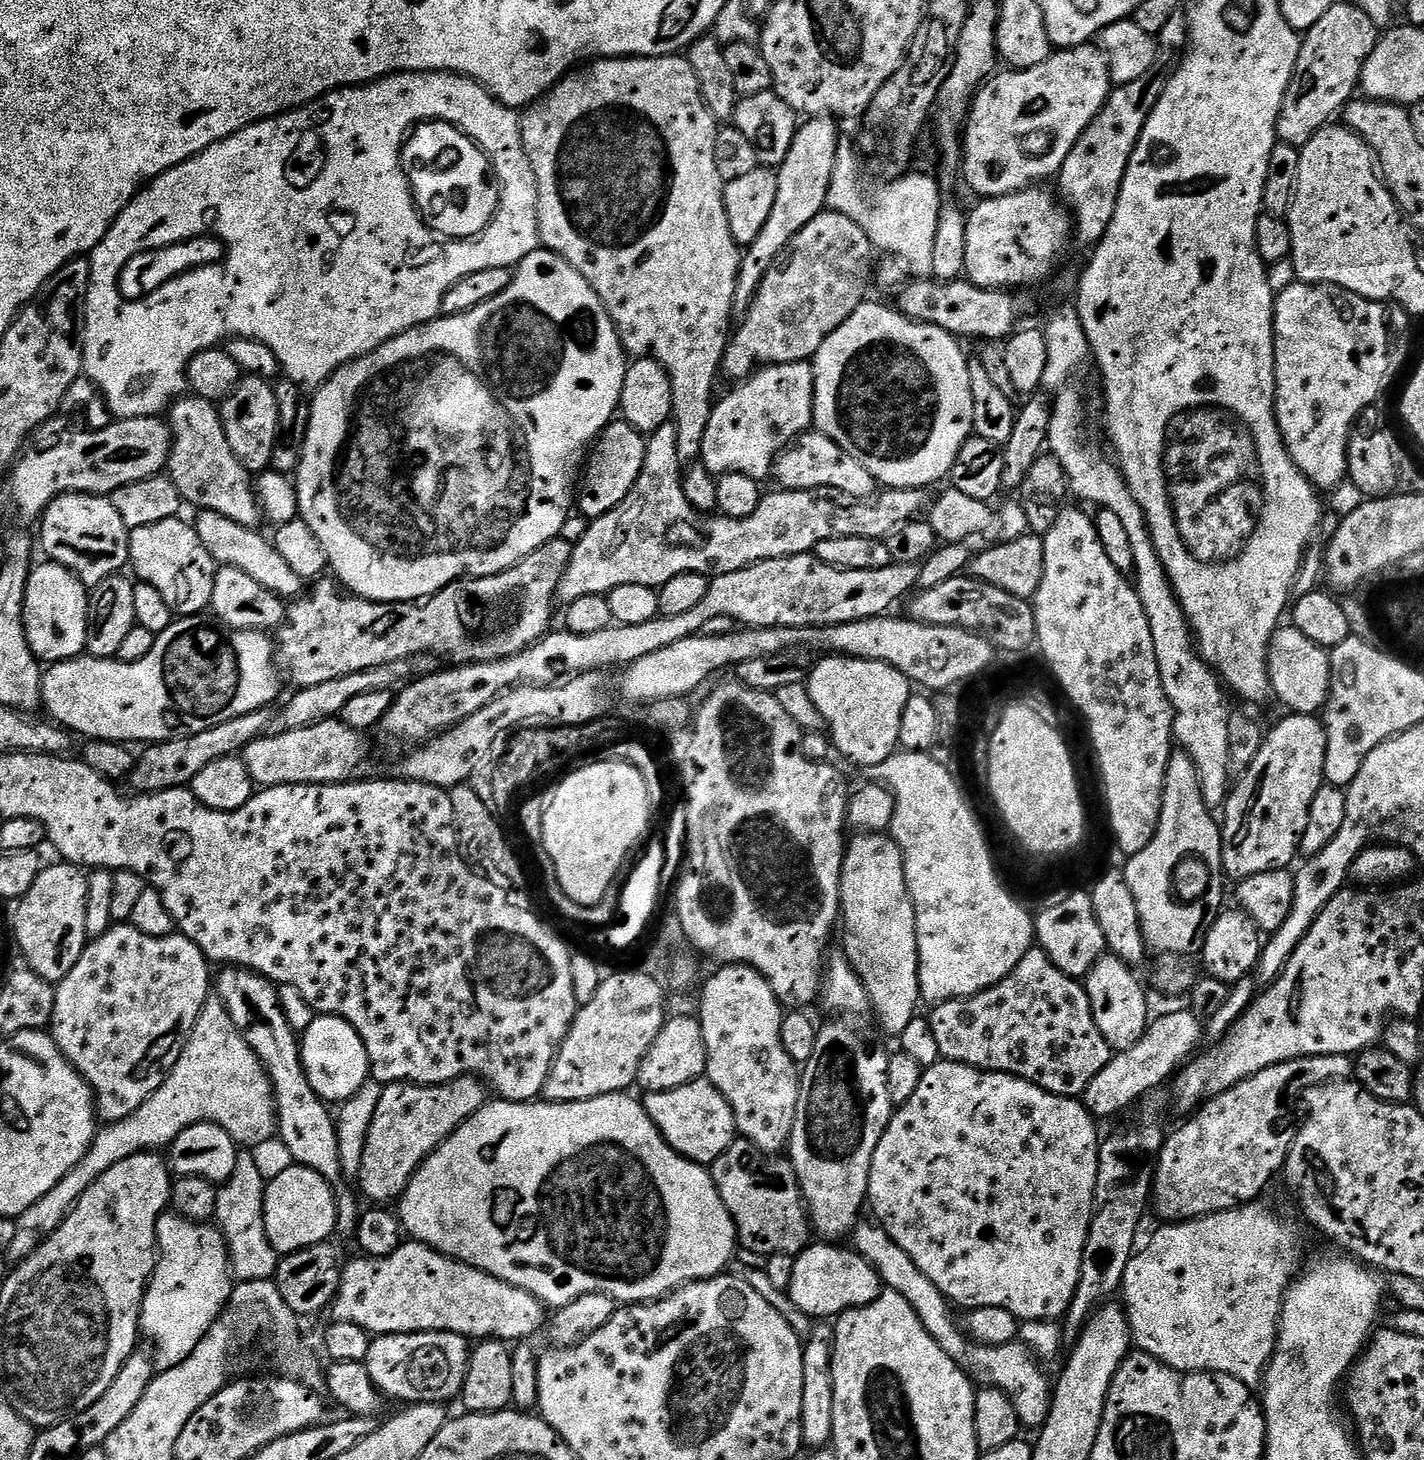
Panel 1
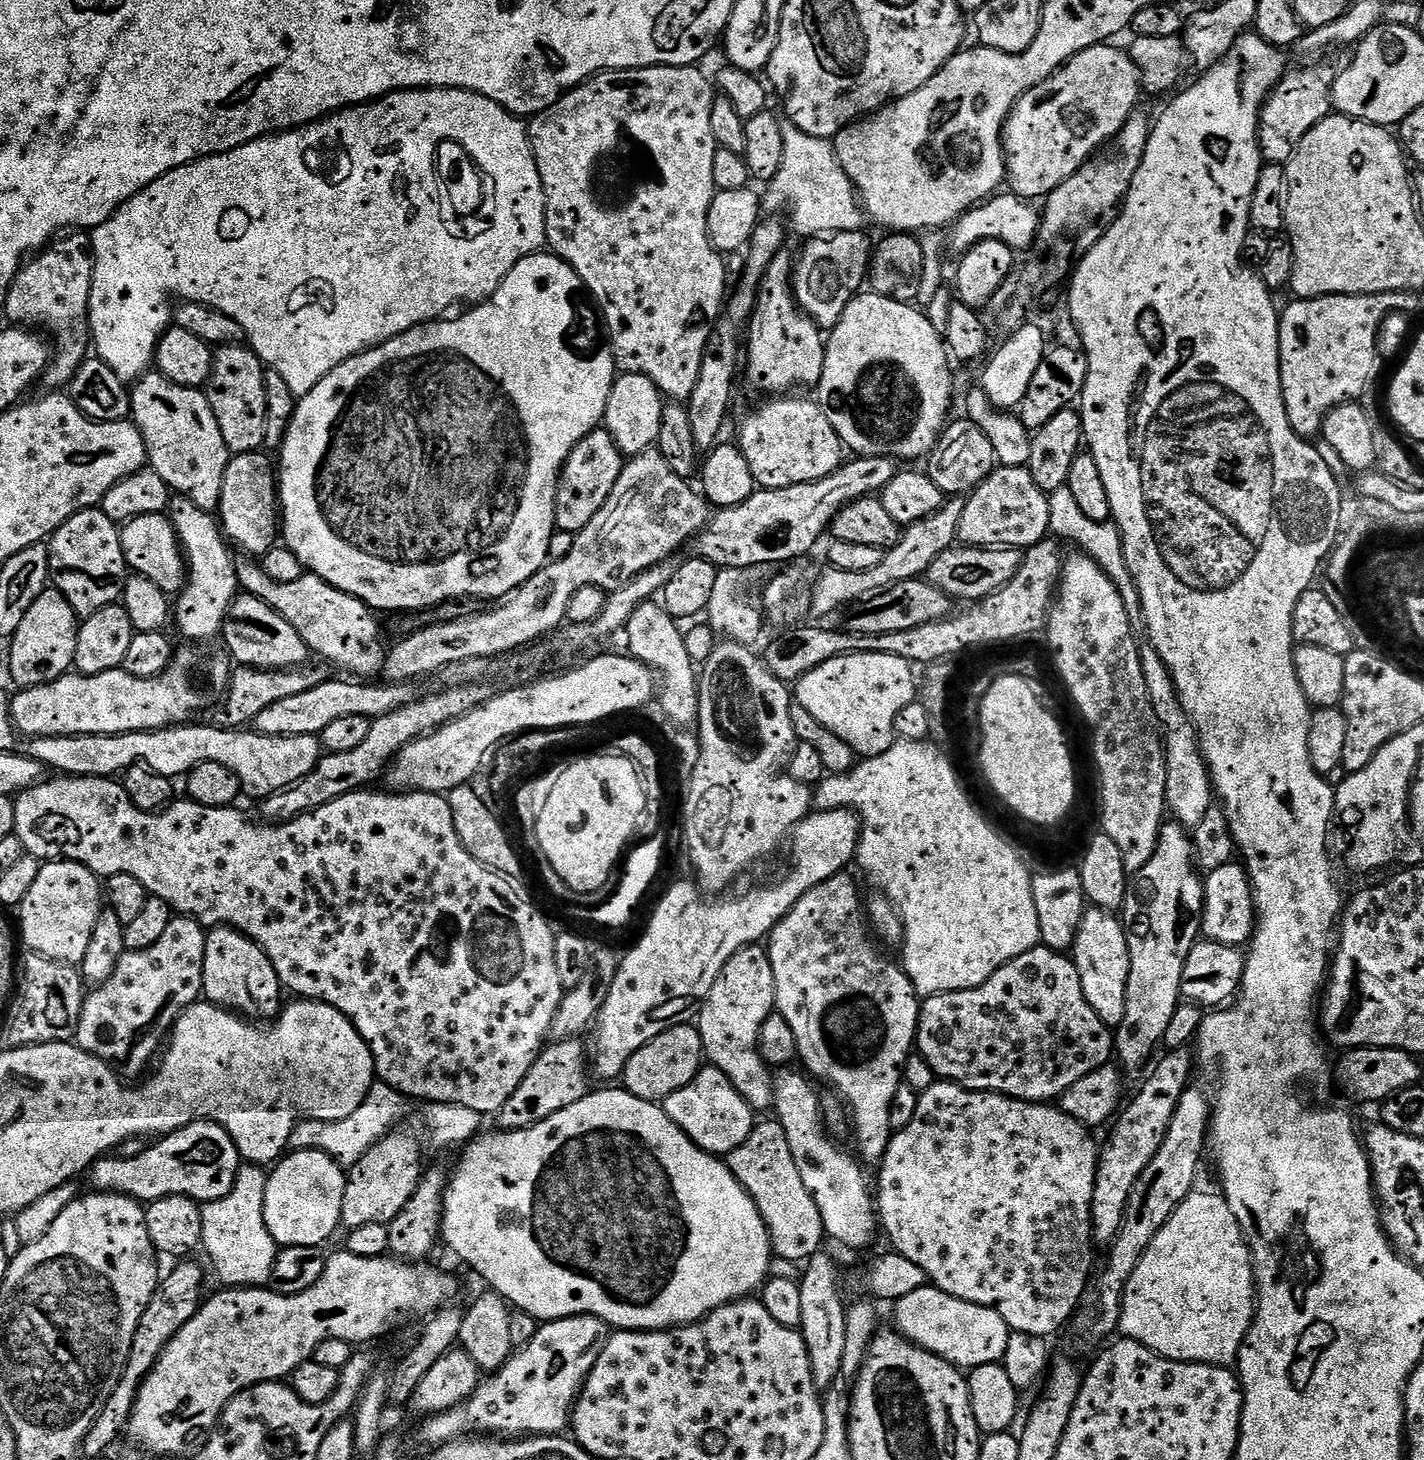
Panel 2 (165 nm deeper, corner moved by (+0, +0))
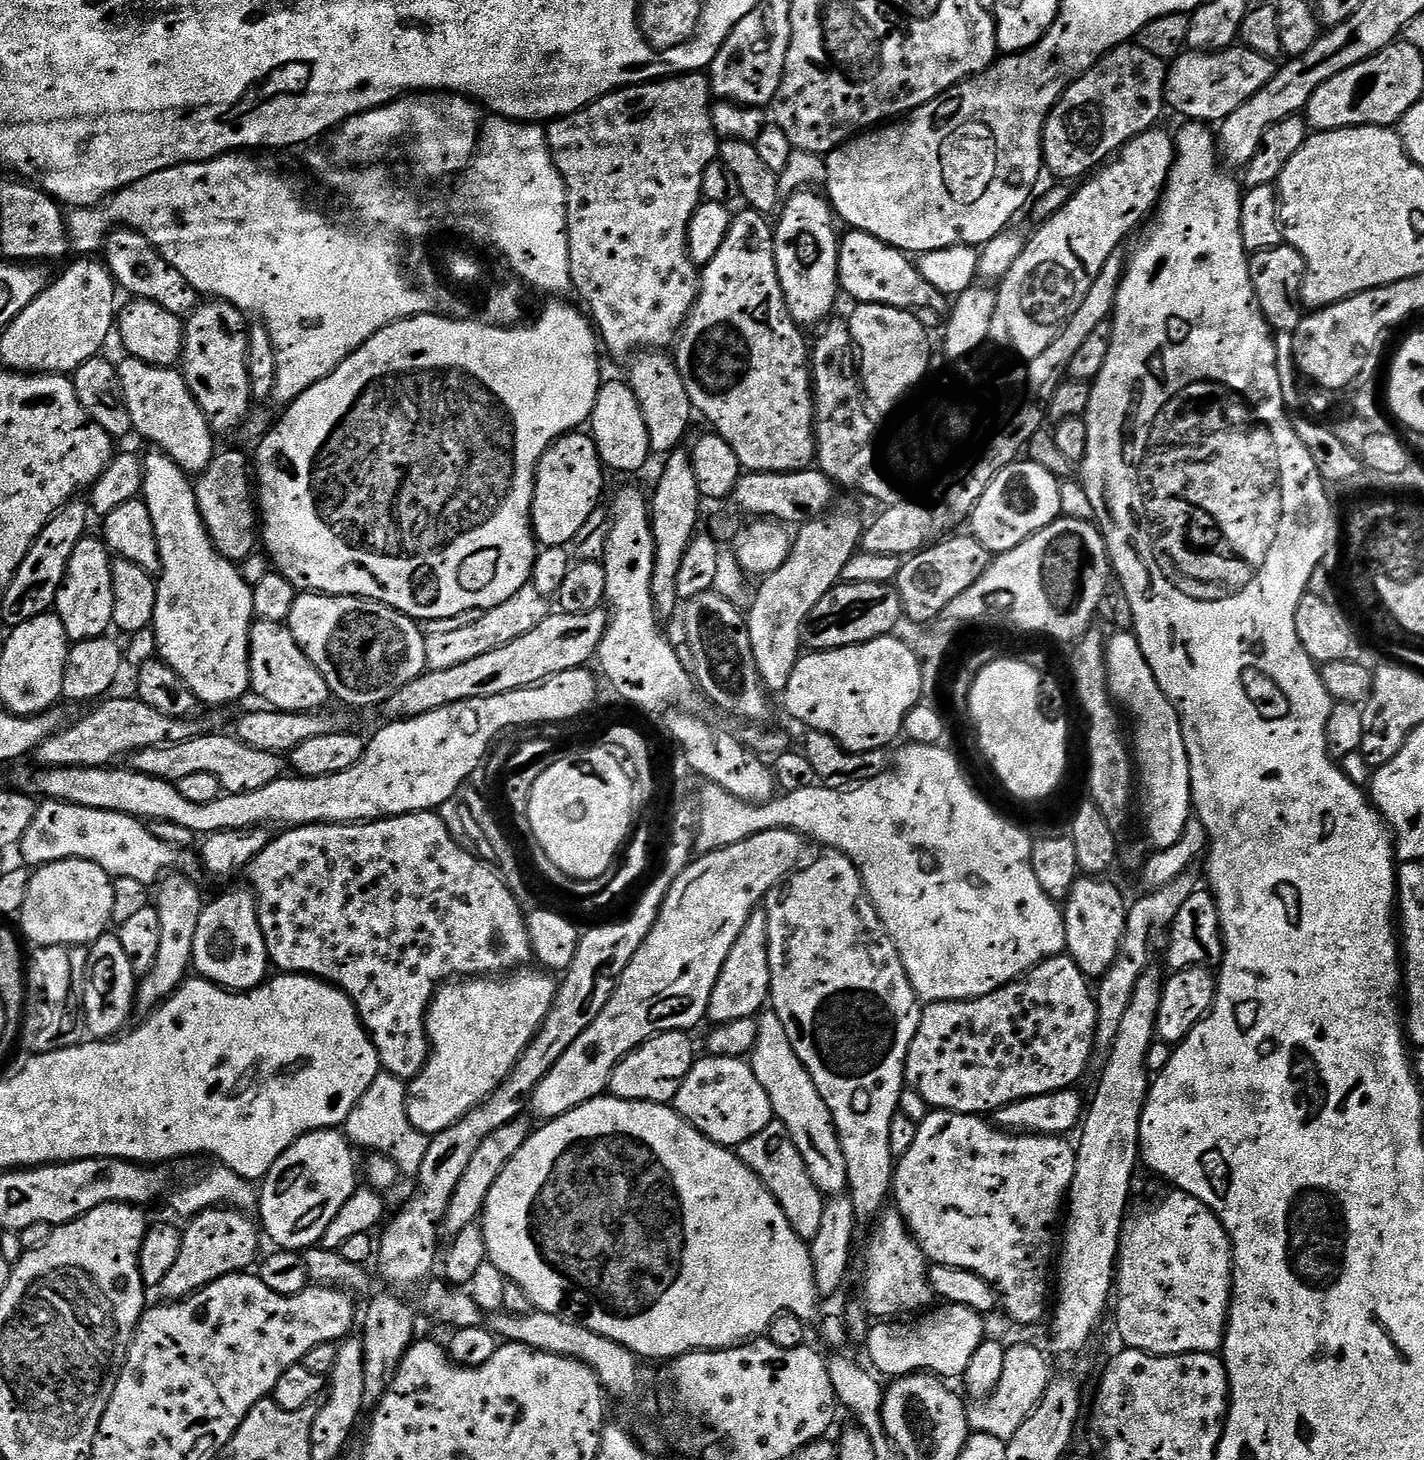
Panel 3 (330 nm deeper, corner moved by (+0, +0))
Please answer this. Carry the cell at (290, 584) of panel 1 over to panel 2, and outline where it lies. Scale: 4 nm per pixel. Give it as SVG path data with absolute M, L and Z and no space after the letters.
M244 558L244 561L241 559L236 565L236 583L247 595L258 597L262 602L266 602L266 606L282 614L282 618L286 618L286 622L290 622L290 626L298 630L309 653L316 655L317 652L322 659L329 660L336 668L341 668L344 671L341 673L351 674L356 678L368 678L371 677L368 675L375 668L377 671L383 665L386 644L380 641L380 624L376 621L377 613L367 604L363 604L357 596L346 594L333 584L327 584L322 577L311 574L305 574L294 582L274 582L274 578L270 578L270 574L266 574L266 570L259 563L248 558Z

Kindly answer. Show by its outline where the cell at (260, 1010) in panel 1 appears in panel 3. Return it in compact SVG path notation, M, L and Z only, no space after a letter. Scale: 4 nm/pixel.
M244 888L224 892L217 900L209 899L198 918L198 930L194 934L192 968L195 975L230 992L250 992L259 988L265 983L270 969L256 894Z

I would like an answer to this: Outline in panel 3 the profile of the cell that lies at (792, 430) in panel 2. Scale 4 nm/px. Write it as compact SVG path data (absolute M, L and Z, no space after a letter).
M751 210L737 211L732 218L732 225L726 234L726 242L718 249L718 254L710 258L710 262L703 265L699 273L700 290L696 294L696 301L692 312L684 322L678 339L675 341L674 359L678 370L682 374L682 382L686 382L686 394L690 394L690 402L697 413L700 412L712 423L711 431L721 436L728 443L730 450L738 454L741 469L749 472L799 472L813 463L816 454L816 423L815 408L812 402L812 370L810 367L810 344L804 341L805 333L799 324L794 322L790 310L784 301L782 286L778 282L778 270L774 262L774 231L771 223L767 224L765 213Z

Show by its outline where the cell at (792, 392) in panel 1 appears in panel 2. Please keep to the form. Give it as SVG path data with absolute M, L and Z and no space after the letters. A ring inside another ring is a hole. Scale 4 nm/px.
M782 250L770 262L760 280L756 309L746 325L746 372L748 380L760 392L784 394L795 384L819 385L824 369L825 337L815 320L800 309L792 293L792 271L797 257ZM749 335L749 336L748 336ZM820 335L822 335L820 337Z

